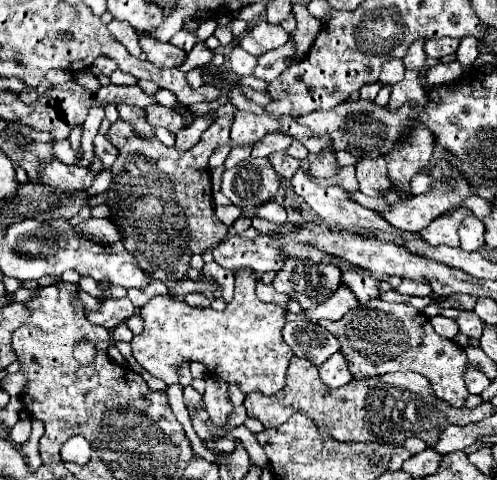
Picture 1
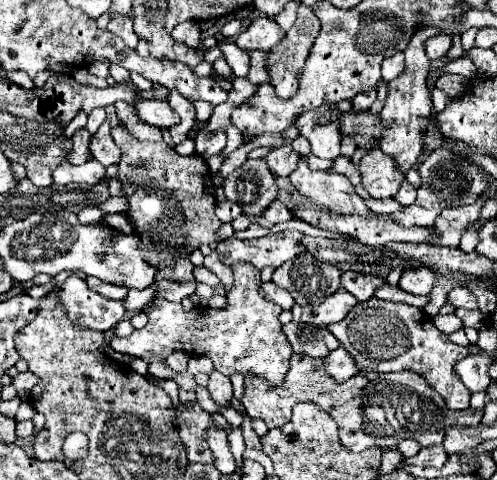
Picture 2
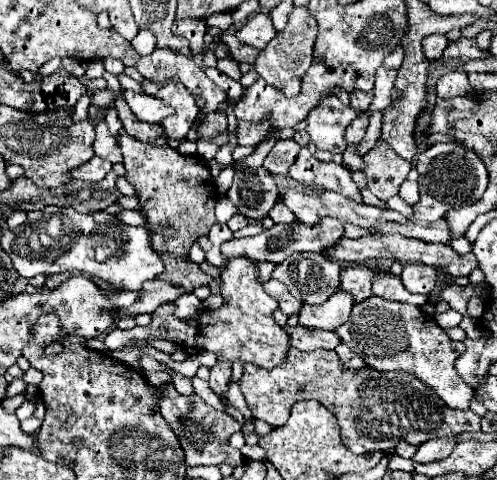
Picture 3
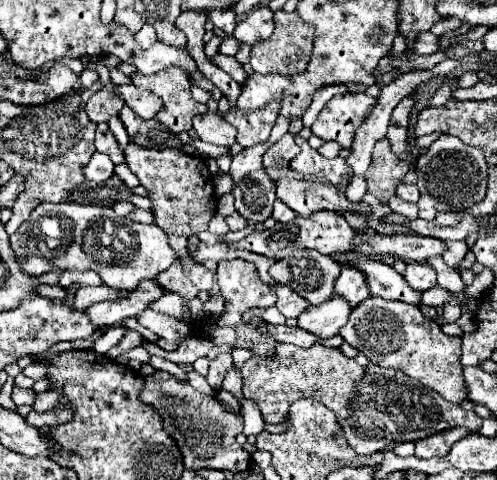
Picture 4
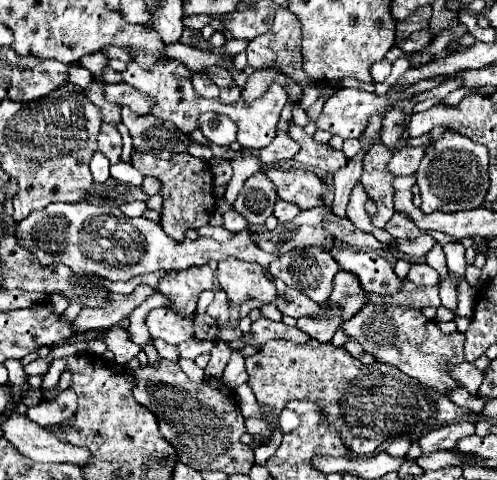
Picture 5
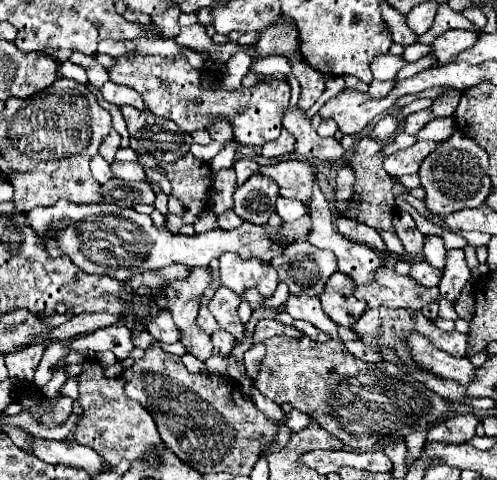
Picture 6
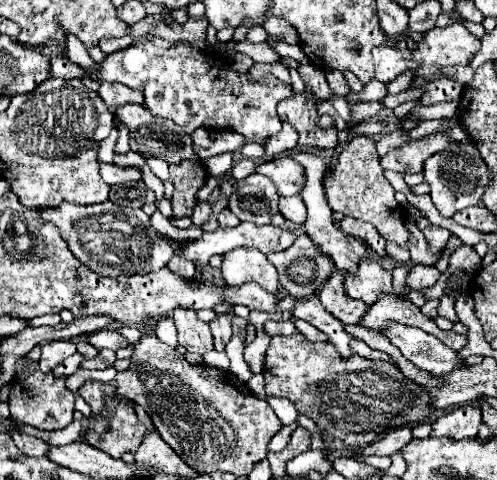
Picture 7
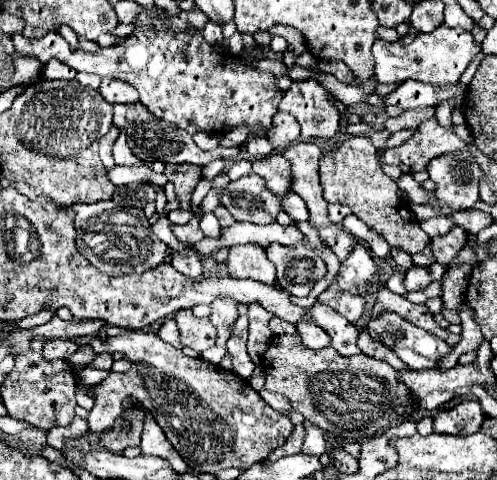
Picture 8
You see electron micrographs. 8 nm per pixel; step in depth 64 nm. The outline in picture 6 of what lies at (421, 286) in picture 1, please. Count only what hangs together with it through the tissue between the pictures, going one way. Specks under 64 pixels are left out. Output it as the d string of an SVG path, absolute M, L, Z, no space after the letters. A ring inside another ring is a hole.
M416 262L416 264L412 264L410 276L416 282L420 282L422 286L438 286L442 272L438 268L432 268L428 262Z

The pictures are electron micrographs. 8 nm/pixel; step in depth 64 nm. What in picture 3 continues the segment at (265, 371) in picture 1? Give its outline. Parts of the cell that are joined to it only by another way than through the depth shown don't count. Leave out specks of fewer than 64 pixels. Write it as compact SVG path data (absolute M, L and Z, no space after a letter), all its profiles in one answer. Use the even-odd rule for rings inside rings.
M234 258L228 262L226 270L220 276L222 288L220 294L224 298L222 308L212 312L202 310L197 318L178 318L174 314L176 306L172 302L166 302L158 306L152 312L152 322L144 328L136 326L132 330L118 330L112 328L104 344L110 350L124 350L130 344L138 342L150 342L150 340L168 340L176 346L186 346L186 348L198 348L198 350L208 350L214 352L218 362L242 362L242 364L254 364L264 370L272 370L278 364L286 360L288 348L290 348L290 338L282 326L278 326L272 318L272 312L278 310L278 304L274 298L270 298L262 290L262 282L258 278L258 268L252 260L248 258Z

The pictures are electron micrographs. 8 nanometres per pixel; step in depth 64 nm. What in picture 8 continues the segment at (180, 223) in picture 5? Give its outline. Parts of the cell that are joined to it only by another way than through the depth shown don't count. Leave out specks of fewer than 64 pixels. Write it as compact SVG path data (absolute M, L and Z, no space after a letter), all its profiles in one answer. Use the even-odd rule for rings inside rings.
M166 164L166 178L174 184L180 210L190 210L190 196L196 184L202 180L202 166L194 164Z

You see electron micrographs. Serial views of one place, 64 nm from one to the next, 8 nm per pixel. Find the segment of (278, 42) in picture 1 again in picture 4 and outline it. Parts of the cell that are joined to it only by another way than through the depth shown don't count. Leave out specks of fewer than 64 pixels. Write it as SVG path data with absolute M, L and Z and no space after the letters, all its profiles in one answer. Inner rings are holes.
M268 6L256 8L254 12L248 12L238 18L238 24L234 28L234 38L246 44L258 44L272 36L274 32L274 20L272 10Z

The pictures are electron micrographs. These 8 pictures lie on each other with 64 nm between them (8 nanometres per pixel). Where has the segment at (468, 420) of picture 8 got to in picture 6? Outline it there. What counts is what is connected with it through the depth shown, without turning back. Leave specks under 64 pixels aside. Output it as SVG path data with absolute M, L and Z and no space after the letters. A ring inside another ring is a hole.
M462 414L444 420L442 424L428 430L426 444L430 442L442 442L442 444L464 444L476 434L478 418L472 414Z

